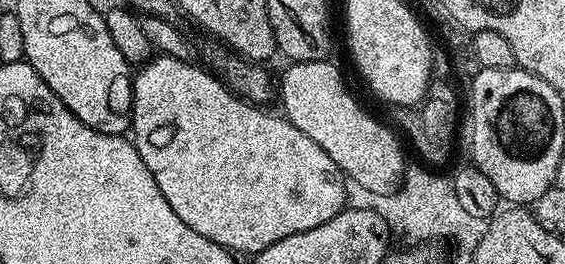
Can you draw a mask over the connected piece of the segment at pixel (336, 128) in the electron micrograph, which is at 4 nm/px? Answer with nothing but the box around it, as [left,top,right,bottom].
[280,58,406,194]

